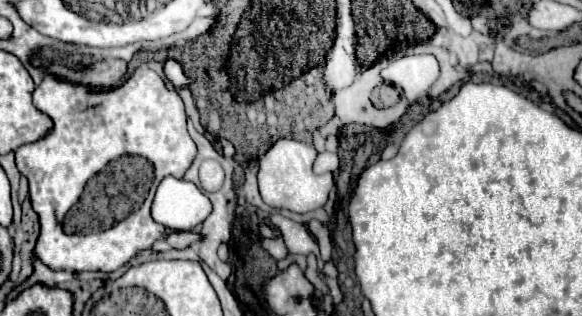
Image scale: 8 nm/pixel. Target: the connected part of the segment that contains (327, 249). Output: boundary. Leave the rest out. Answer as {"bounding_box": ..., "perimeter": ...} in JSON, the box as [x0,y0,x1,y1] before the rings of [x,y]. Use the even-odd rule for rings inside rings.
{"bounding_box":[309,220,331,260],"perimeter":[[[311,220],[309,222],[309,232],[315,236],[317,244],[319,244],[319,250],[321,250],[321,258],[323,260],[329,260],[331,258],[331,238],[329,238],[329,230],[325,224],[317,222],[317,220]]]}

